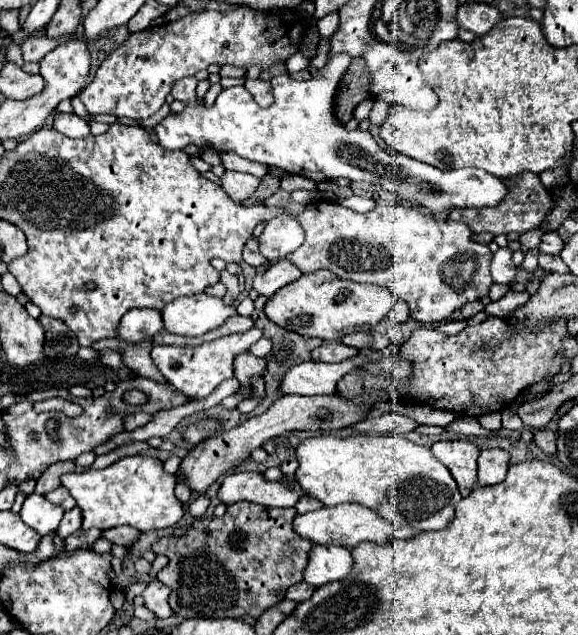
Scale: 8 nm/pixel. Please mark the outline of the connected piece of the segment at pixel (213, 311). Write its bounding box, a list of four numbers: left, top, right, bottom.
[161,293,236,337]

